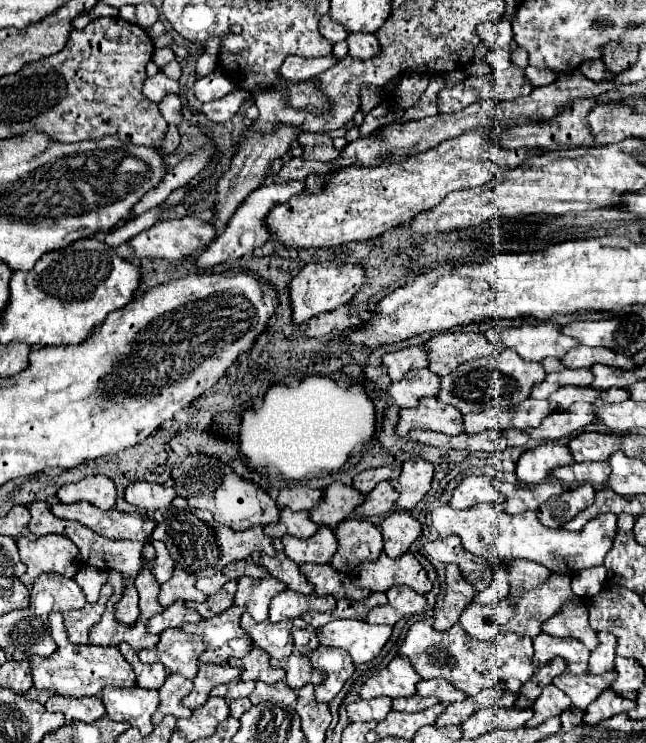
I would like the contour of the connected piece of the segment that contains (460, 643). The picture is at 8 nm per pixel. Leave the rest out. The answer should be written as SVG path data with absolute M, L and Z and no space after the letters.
M423 619L411 625L405 643L399 649L399 655L409 657L411 665L423 679L445 679L465 691L467 695L477 695L487 687L509 687L519 691L519 687L529 681L535 673L531 663L533 645L531 639L517 633L497 635L491 641L469 639L461 625L453 625L447 631L435 631L431 619Z

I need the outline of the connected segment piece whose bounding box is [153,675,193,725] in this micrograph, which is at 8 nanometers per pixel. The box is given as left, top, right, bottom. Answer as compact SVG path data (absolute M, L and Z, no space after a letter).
M169 675L165 685L159 689L161 695L161 703L157 707L157 711L153 713L153 725L161 723L161 719L165 715L175 715L175 717L189 717L191 709L181 705L181 699L187 697L193 689L193 681L185 679L181 675Z

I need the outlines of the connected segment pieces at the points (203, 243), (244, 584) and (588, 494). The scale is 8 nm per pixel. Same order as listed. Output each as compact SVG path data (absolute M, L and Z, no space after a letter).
M183 217L183 219L159 221L151 229L133 237L129 243L131 243L135 257L163 257L163 259L179 261L179 259L185 259L189 255L197 255L201 249L207 249L215 237L217 235L215 235L215 229L211 223L201 221L197 217Z
M241 577L237 581L237 593L235 593L235 605L241 605L247 609L247 613L255 621L267 621L269 619L269 603L271 599L285 591L287 585L275 577L265 579L251 579Z
M589 483L579 485L577 489L571 489L571 491L565 491L565 493L557 495L557 497L547 499L537 509L537 519L545 527L559 529L559 527L563 527L563 523L573 519L577 513L591 507L593 497L595 497L595 489Z

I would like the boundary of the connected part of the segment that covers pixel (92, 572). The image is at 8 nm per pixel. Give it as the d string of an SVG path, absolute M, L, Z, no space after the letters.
M81 567L81 571L75 575L75 581L85 593L87 603L97 603L101 587L107 583L107 571L97 571L95 567Z

